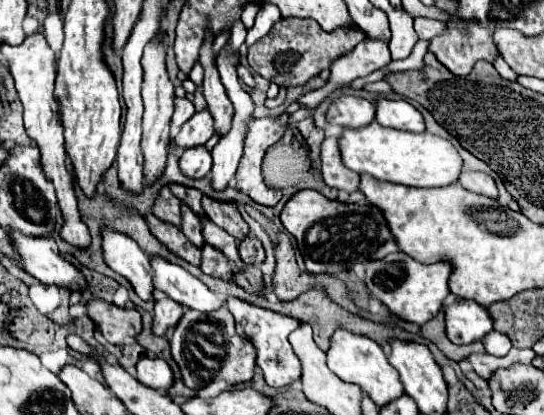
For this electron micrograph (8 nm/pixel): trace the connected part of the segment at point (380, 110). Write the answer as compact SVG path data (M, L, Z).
M376 99L374 119L384 127L392 127L400 131L422 133L426 129L420 111L404 99Z

